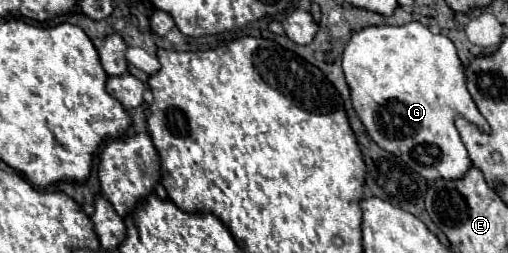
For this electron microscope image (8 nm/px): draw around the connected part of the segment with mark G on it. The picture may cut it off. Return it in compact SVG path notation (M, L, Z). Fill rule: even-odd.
M408 22L402 26L368 26L352 34L342 56L342 68L352 92L354 110L380 148L396 154L406 166L416 170L426 180L460 180L466 176L472 160L460 140L460 132L456 130L454 120L456 116L462 116L482 132L490 132L490 126L478 112L466 88L464 64L460 62L456 46L450 38L432 34L420 22Z

